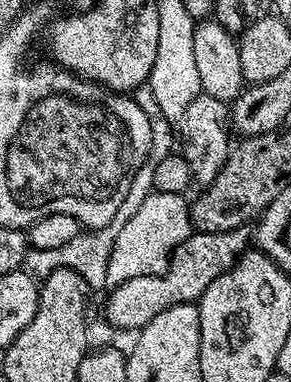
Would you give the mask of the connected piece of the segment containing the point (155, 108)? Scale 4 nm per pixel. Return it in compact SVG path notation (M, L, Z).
M149 82L139 84L133 89L131 94L133 101L142 109L143 115L147 118L147 123L150 126L151 142L148 147L147 155L144 157L143 163L137 169L135 175L132 177L131 187L128 188L127 196L119 203L119 208L115 211L115 216L107 223L106 226L93 229L84 230L75 239L71 239L69 243L57 247L54 250L43 251L41 249L28 250L25 254L24 266L33 271L37 265L37 259L41 259L39 267L40 274L50 273L53 270L71 269L77 274L81 275L84 282L90 287L90 290L97 291L97 289L104 290L108 286L107 264L110 262L111 250L114 246L116 236L123 231L124 224L128 222L139 211L140 204L147 199L147 195L153 192L153 183L155 179L155 167L160 164L160 160L165 159L175 147L175 131L172 122L168 121L163 111L159 108L159 103L155 100L155 95L152 94L151 85Z

